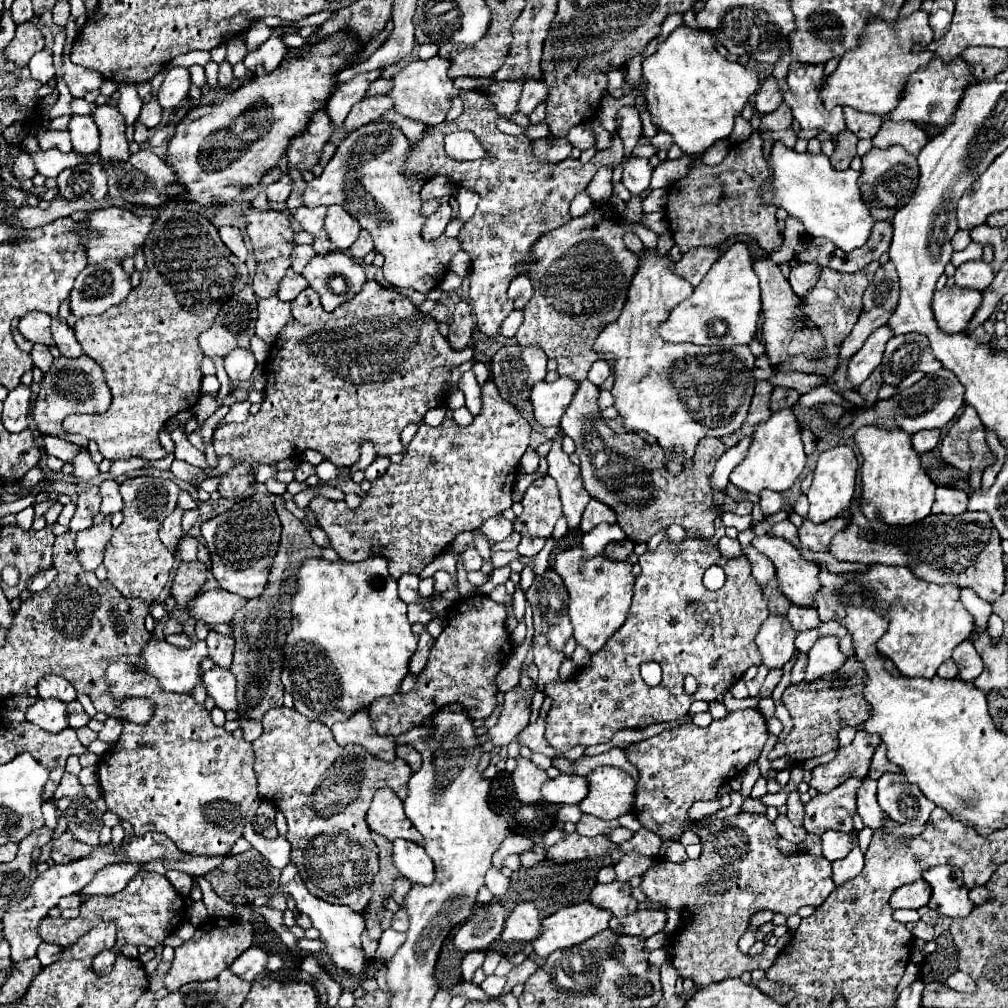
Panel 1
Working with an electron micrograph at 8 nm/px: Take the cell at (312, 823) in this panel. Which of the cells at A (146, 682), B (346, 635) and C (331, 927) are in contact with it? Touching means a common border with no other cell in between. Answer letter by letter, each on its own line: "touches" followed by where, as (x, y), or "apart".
A: touches (254, 771)
B: touches (310, 719)
C: touches (319, 896)

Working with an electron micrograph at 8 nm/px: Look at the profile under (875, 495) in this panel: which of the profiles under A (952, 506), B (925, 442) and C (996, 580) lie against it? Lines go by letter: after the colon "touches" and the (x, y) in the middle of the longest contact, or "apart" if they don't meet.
A: touches (933, 499)
B: touches (912, 446)
C: touches (889, 524)

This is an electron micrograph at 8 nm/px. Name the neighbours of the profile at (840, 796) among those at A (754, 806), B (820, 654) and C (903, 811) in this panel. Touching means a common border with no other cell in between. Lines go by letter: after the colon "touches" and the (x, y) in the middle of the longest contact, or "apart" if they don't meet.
A: apart
B: apart
C: apart

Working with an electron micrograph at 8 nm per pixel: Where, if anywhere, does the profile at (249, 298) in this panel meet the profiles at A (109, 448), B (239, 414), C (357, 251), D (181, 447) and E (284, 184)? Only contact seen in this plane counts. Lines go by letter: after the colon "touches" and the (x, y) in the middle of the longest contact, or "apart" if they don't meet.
A: touches (214, 319)
B: apart
C: apart
D: apart
E: apart

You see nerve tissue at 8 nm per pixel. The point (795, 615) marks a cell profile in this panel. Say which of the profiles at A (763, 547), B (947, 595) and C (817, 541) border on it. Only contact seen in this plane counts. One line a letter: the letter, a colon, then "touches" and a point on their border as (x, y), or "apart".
A: touches (801, 606)
B: touches (816, 612)
C: apart

